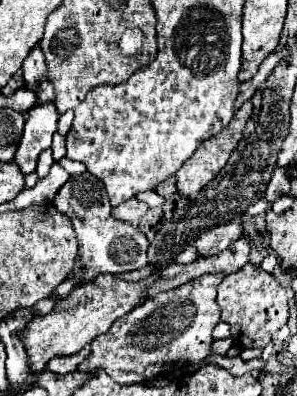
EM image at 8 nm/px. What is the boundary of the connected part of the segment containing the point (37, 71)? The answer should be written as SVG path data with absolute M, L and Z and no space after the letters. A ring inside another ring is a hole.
M34 46L26 58L26 64L22 66L24 70L24 82L28 88L36 88L38 82L44 80L46 74L46 64L44 64L44 54L40 46Z

